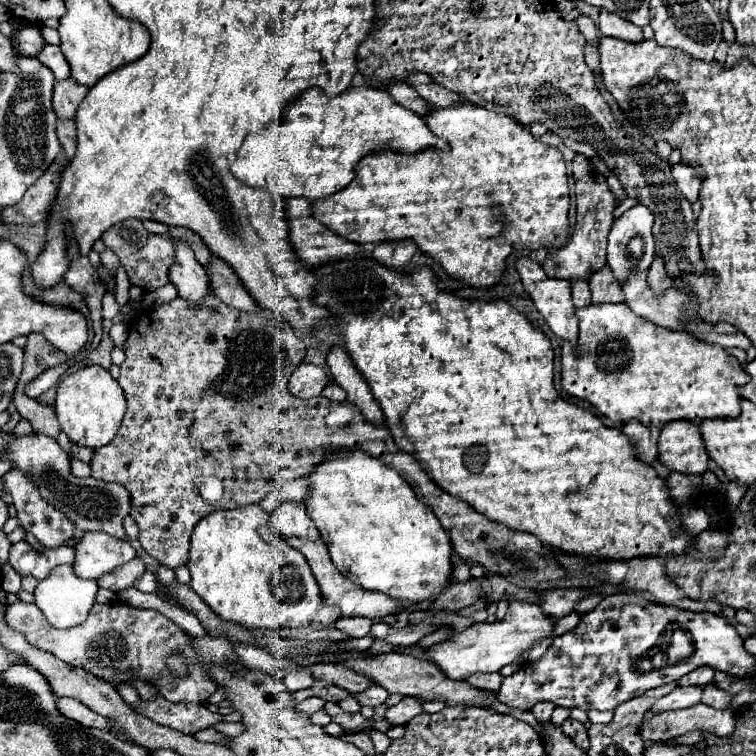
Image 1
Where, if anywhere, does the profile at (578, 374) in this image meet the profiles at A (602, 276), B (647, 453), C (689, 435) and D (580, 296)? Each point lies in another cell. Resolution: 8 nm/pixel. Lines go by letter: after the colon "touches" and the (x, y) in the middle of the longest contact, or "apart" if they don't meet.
A: touches (607, 302)
B: touches (642, 423)
C: touches (680, 419)
D: touches (584, 306)

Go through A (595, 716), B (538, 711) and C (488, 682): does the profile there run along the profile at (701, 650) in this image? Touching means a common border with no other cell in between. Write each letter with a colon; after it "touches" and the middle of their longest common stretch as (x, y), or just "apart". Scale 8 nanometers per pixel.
A: touches (599, 710)
B: touches (543, 700)
C: touches (500, 684)

